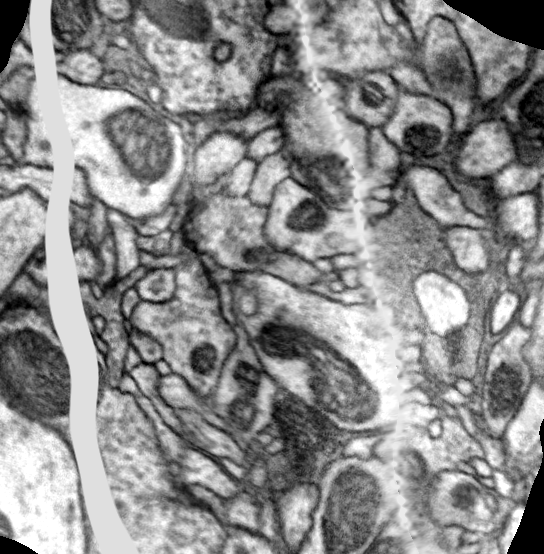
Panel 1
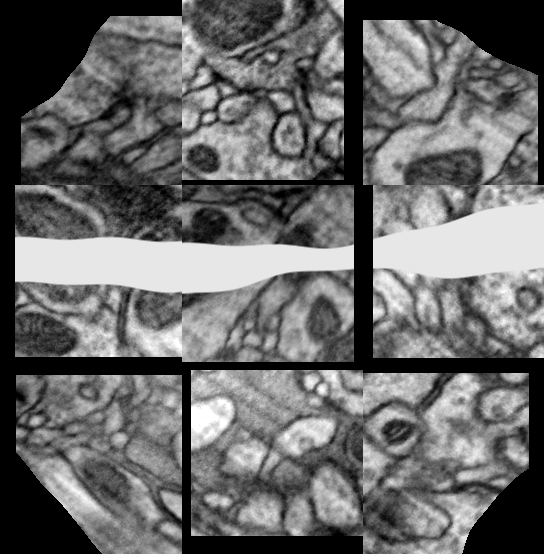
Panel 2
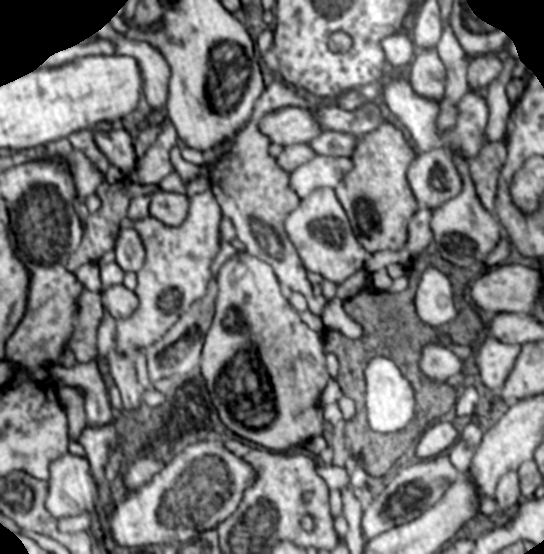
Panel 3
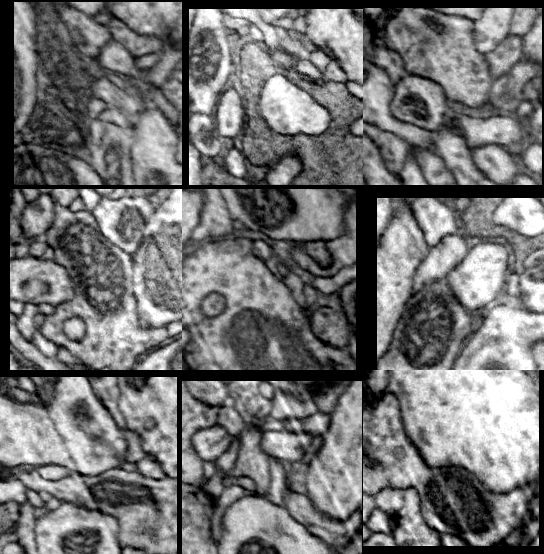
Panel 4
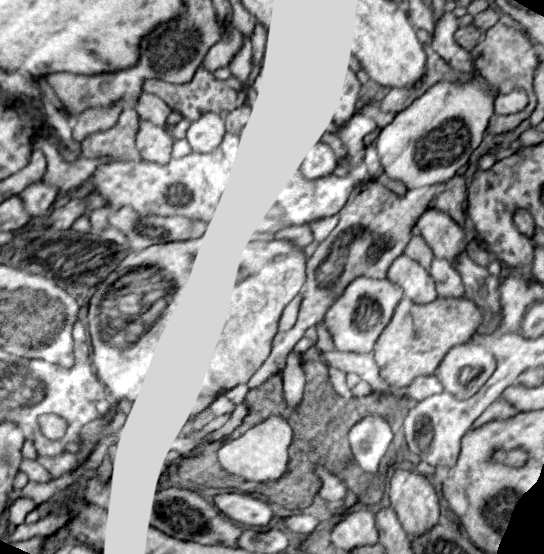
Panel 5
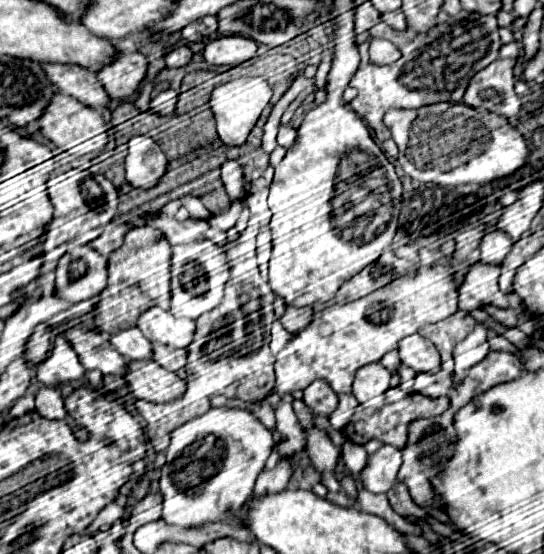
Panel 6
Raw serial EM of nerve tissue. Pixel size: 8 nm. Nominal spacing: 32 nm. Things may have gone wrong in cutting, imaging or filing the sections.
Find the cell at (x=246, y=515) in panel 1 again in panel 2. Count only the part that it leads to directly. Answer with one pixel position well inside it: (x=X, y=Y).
(x=88, y=150)

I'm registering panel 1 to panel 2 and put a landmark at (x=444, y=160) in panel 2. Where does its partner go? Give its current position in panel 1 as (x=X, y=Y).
(x=126, y=147)

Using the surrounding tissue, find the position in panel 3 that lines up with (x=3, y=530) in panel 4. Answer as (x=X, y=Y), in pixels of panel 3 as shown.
(x=372, y=298)

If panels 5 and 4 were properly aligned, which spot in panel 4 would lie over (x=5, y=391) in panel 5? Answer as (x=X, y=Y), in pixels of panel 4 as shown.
(x=93, y=275)

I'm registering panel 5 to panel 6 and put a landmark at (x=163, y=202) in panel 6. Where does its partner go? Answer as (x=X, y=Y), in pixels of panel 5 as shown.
(x=366, y=399)

